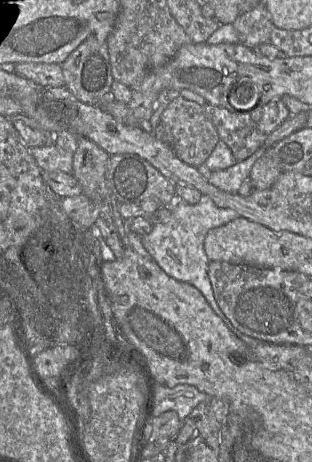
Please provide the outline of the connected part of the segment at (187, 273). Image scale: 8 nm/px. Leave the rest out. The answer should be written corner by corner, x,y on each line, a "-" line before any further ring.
202,195
197,204
188,204
183,200
177,199
171,206
170,217
162,223
154,225
149,234
141,237
141,242
149,256
168,276
197,288
228,329
249,347
255,347
267,342
242,334
231,324
218,306
208,276
210,260
204,250
204,240
211,229
225,225
238,217
240,215
235,210
219,208
207,195

